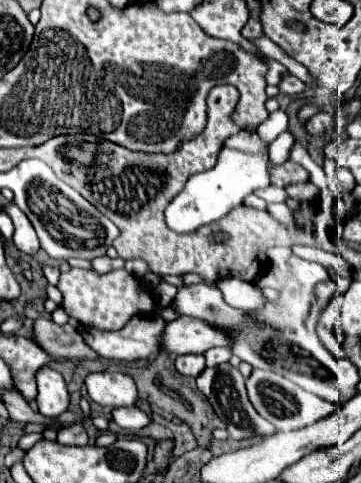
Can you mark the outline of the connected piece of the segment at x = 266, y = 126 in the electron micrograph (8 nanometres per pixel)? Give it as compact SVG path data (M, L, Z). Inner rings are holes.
M276 110L256 128L256 132L260 134L262 140L274 140L286 128L288 128L288 118L286 118L284 110Z

